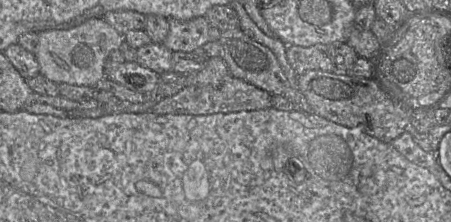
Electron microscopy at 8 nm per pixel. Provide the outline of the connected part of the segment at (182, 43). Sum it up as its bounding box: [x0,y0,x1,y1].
[162,16,221,52]

